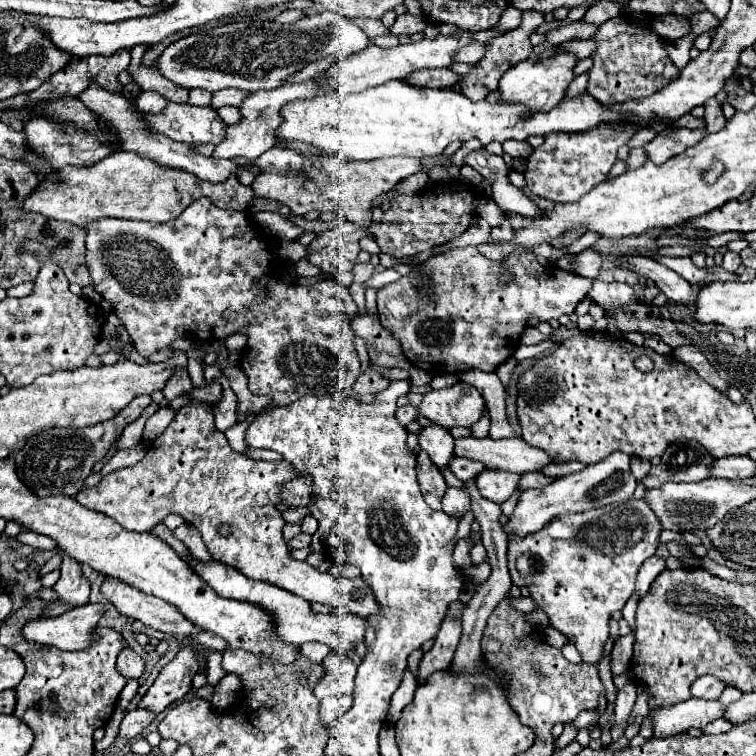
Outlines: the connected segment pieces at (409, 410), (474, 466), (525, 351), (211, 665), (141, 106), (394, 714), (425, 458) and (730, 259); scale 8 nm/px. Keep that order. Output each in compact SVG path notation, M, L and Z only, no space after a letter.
M405 405L405 407L399 407L399 409L397 409L395 417L397 417L397 421L399 421L401 425L407 425L407 423L415 421L415 413L417 413L417 409L415 409L415 407Z
M451 461L451 463L449 463L449 469L453 471L453 475L455 475L457 479L469 481L469 479L477 477L477 475L485 469L485 465L479 463L479 461Z
M545 340L537 345L527 346L527 345L519 345L518 348L513 353L513 357L517 361L521 361L524 359L536 357L552 348L554 345L553 342Z
M209 649L205 659L207 659L207 665L205 665L207 667L207 681L209 681L209 685L217 685L227 675L221 667L221 653Z
M143 91L137 99L135 99L135 105L141 113L159 113L165 109L167 105L167 99L161 97L159 93L155 91Z
M408 667L405 669L405 679L401 681L397 691L392 695L391 698L391 709L389 709L389 721L395 725L403 707L409 705L413 701L415 690L418 686L418 682L412 675Z
M425 451L417 453L417 479L419 479L427 505L431 509L439 511L447 485L445 485L441 471L437 469L437 465L433 465L433 461L429 461L429 455Z
M727 251L727 253L725 253L725 257L723 257L723 269L725 269L725 271L729 271L729 273L735 273L739 265L741 265L741 257L739 257L739 253Z

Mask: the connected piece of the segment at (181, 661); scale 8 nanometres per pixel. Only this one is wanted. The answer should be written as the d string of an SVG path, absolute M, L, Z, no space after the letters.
M187 645L177 657L163 667L147 695L141 699L139 707L149 709L153 713L161 713L169 707L169 703L185 697L191 691L191 681L199 673L199 653Z

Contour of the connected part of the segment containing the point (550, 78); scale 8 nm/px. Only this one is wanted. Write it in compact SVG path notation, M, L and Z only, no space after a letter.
M561 51L547 59L521 61L521 65L515 65L513 69L509 69L509 73L505 73L505 77L501 77L501 81L499 81L501 99L499 101L523 103L523 105L531 107L533 111L549 111L565 97L565 91L575 77L573 75L575 65L577 65L577 57L567 51Z

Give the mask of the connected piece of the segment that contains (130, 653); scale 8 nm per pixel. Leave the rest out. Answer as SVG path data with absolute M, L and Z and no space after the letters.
M125 647L117 657L117 671L125 679L137 679L139 681L143 671L145 671L145 661L131 647Z

